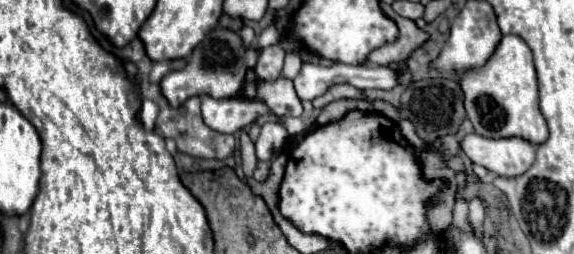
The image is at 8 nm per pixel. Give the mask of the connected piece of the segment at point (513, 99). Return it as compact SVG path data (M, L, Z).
M505 35L499 43L499 49L495 49L495 57L491 57L491 61L487 61L483 69L475 69L475 73L463 75L461 89L465 93L467 117L473 123L475 133L489 139L519 137L533 145L541 145L547 141L549 131L539 111L533 57L531 49L527 49L527 43L521 37Z

